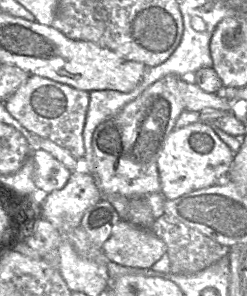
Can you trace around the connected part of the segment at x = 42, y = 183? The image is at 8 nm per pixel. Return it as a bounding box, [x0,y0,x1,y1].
[32,149,72,194]

